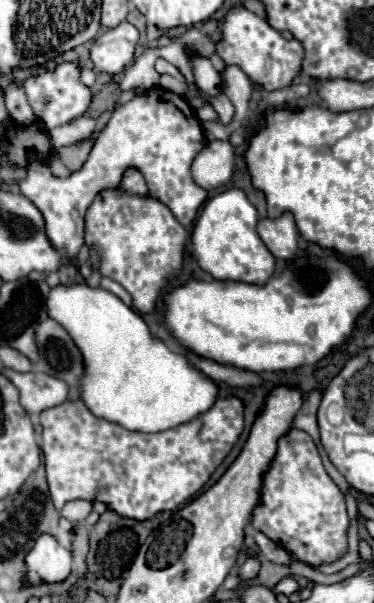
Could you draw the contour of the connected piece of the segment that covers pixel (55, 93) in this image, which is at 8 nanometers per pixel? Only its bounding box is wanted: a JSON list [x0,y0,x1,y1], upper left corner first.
[24,64,90,130]

